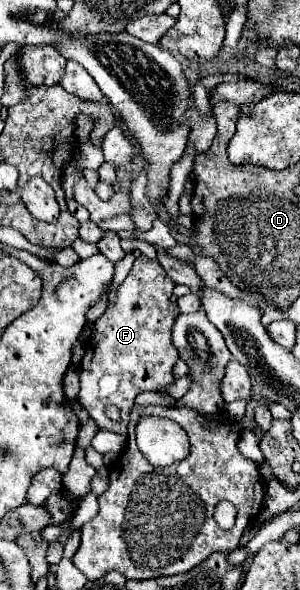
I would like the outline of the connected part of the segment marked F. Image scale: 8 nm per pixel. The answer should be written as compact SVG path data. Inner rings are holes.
M137 257L127 279L119 285L113 305L95 321L95 335L81 361L81 391L77 401L101 429L127 435L133 399L143 391L157 391L175 381L173 365L179 355L171 343L171 329L181 311L169 299L173 287L173 279L167 277L157 261ZM107 405L117 405L121 409L121 423L107 419Z

